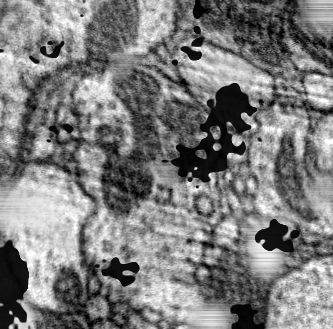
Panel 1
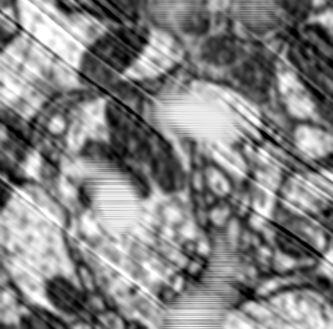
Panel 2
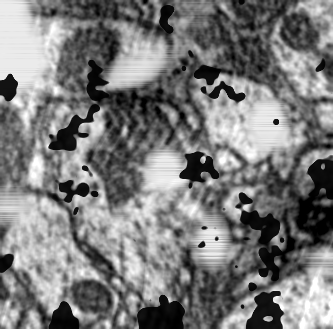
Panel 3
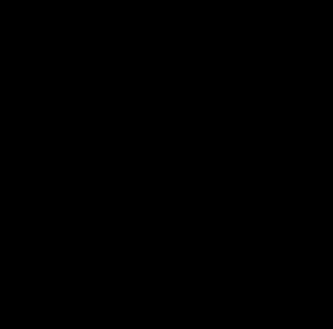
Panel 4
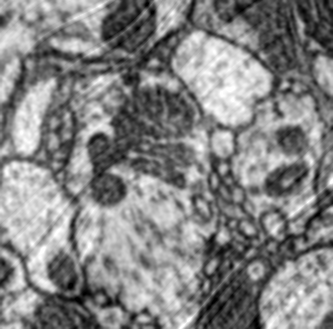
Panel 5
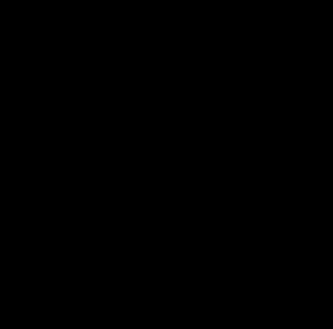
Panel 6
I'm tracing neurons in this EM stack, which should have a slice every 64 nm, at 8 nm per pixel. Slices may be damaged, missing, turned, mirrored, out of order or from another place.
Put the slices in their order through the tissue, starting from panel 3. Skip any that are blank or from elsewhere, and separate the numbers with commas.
3, 2, 1, 5

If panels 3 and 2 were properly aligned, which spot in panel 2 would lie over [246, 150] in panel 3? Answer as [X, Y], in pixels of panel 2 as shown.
[231, 172]

